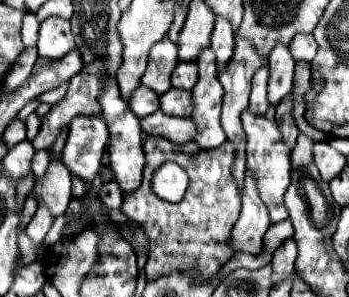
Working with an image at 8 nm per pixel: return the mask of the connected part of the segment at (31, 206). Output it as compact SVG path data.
M29 195L27 197L27 201L25 201L25 207L23 207L23 215L21 215L21 229L19 231L23 231L27 225L29 225L29 221L33 219L33 215L35 215L35 211L37 211L37 201L35 201L35 197L33 195Z

